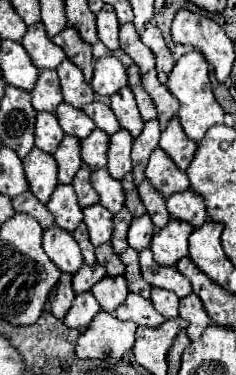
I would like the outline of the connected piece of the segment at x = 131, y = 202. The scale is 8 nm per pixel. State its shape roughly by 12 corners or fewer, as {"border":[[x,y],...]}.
{"border":[[131,172],[121,178],[125,208],[135,216],[143,216],[145,208],[139,200]]}

